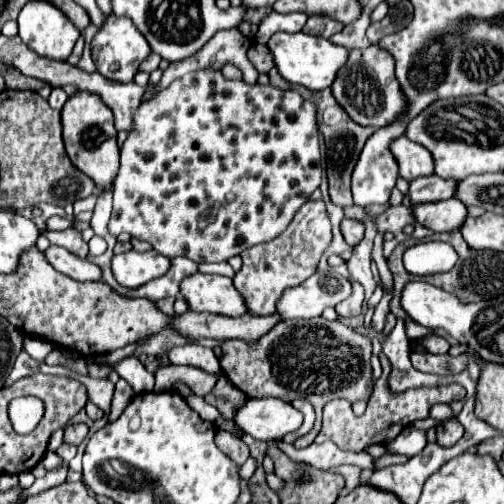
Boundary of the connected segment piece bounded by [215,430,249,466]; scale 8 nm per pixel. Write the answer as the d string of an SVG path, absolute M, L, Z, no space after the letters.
M219 430L219 432L217 432L215 444L217 444L227 456L231 456L231 460L237 462L239 466L249 458L249 448L243 444L243 440L233 438L233 436L231 436L229 432L225 432L225 430Z

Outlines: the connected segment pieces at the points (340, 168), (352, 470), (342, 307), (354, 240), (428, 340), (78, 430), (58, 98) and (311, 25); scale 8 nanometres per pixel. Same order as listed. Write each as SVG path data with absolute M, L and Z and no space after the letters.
M275 68L269 72L269 84L275 86L275 88L283 88L283 90L297 90L301 92L303 98L311 100L315 106L317 106L317 124L319 124L319 132L323 134L323 140L325 140L325 146L327 146L327 178L329 178L329 196L331 196L331 202L345 208L345 206L351 206L353 204L353 196L351 196L351 174L353 174L353 168L359 160L359 154L367 142L367 138L375 132L373 128L365 128L365 126L359 126L355 124L345 112L343 108L337 104L337 100L333 98L331 94L331 88L325 88L325 90L319 90L319 92L311 92L307 88L300 88L298 85L287 84L287 80L283 80Z
M341 465L330 470L337 472L345 478L345 486L339 496L346 496L360 485L360 474L362 469L355 465Z
M353 284L353 296L343 300L341 304L335 306L335 312L337 312L337 318L343 320L343 318L351 318L351 316L357 316L361 314L361 304L363 304L363 288L361 284Z
M343 220L341 222L341 234L349 246L357 246L363 240L365 226L357 220Z
M430 334L426 337L411 343L411 347L422 345L425 350L433 352L433 354L443 354L443 352L449 352L449 342L437 334Z
M67 424L65 428L65 436L63 436L63 442L67 444L75 444L79 446L83 442L83 438L87 436L87 424Z
M53 88L53 90L51 90L51 96L49 96L49 104L51 104L51 108L61 110L63 104L65 104L65 100L67 100L67 94L65 94L63 88Z
M313 14L313 16L309 16L303 32L329 38L329 36L333 36L335 32L339 32L341 28L343 28L343 26L341 26L337 20L329 18L329 16L325 16L325 14Z

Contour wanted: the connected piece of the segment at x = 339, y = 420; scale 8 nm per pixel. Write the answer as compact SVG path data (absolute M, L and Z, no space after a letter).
M381 352L379 360L383 373L379 380L375 380L375 388L373 388L373 396L369 400L369 406L365 410L365 414L361 418L357 418L351 410L351 404L347 404L347 400L331 400L325 404L323 408L323 426L321 432L317 434L315 442L335 442L341 450L349 450L349 452L365 452L369 446L375 444L387 444L391 442L395 436L399 436L399 432L407 426L411 426L415 420L425 420L429 418L429 410L435 404L451 404L451 402L459 402L465 398L465 388L461 384L451 384L451 386L441 386L441 388L413 388L413 390L405 390L401 394L393 394L387 388L387 376L391 370L391 364L387 357Z

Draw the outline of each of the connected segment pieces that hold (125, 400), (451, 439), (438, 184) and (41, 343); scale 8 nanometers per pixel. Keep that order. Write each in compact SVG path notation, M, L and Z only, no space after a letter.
M121 378L119 382L117 382L117 388L115 388L115 396L113 396L113 402L111 402L111 412L109 412L109 422L115 422L119 416L121 416L121 412L125 410L125 406L133 400L133 396L135 396L135 392L133 392L133 388Z
M457 418L445 420L445 422L437 428L437 444L439 444L439 446L445 446L445 448L457 444L457 440L461 440L461 436L463 436L463 428L461 428L461 424L457 422Z
M435 174L431 176L423 176L423 178L415 178L409 186L409 196L411 196L411 204L419 204L419 202L437 202L437 200L447 200L455 196L455 188L457 188L457 180L443 180Z
M25 336L25 342L23 342L23 350L33 356L35 360L43 362L45 356L53 350L53 344L43 340L43 338L35 338L35 336Z

